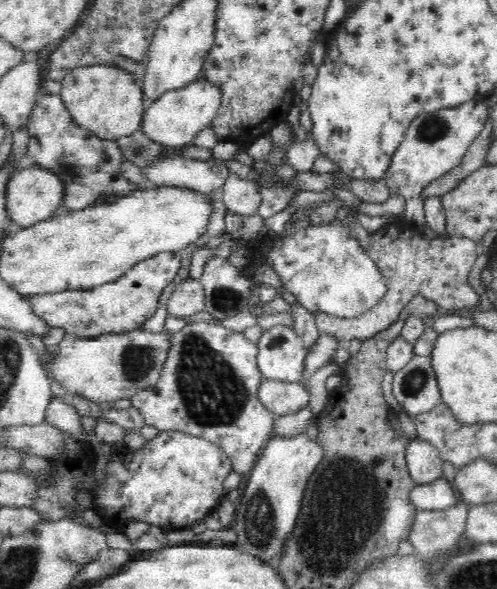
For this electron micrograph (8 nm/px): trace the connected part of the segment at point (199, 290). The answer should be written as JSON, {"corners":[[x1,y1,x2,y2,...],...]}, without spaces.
{"corners":[[188,277,174,284,172,297,168,299,167,315,183,318,203,314,204,309,204,290,198,279]]}

